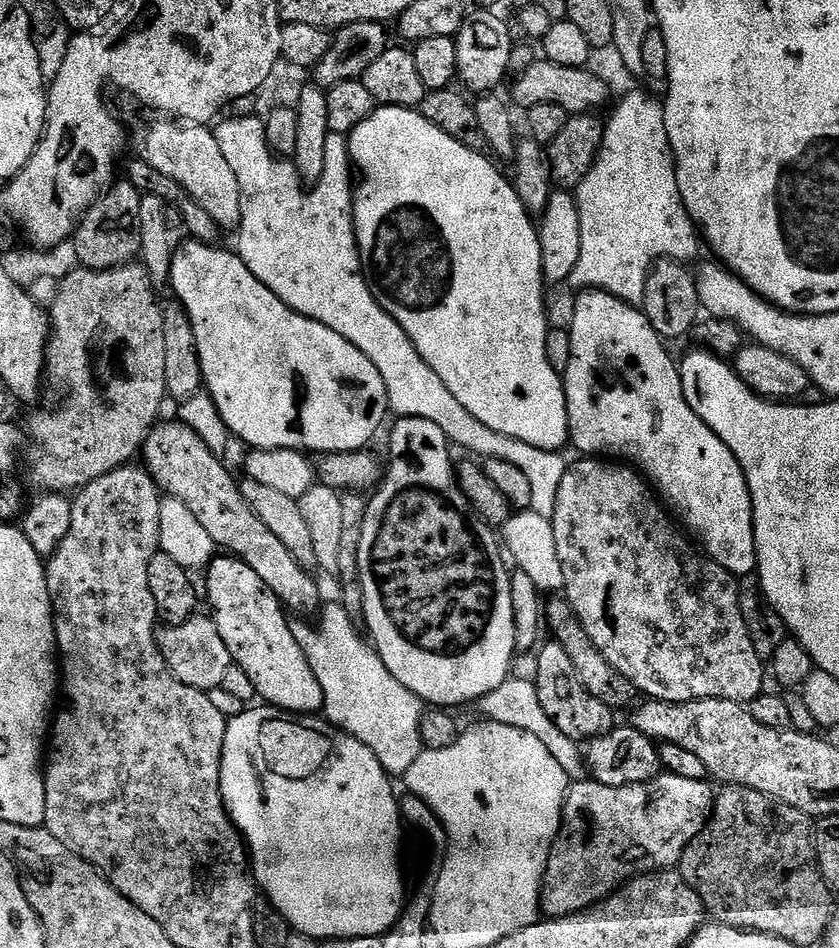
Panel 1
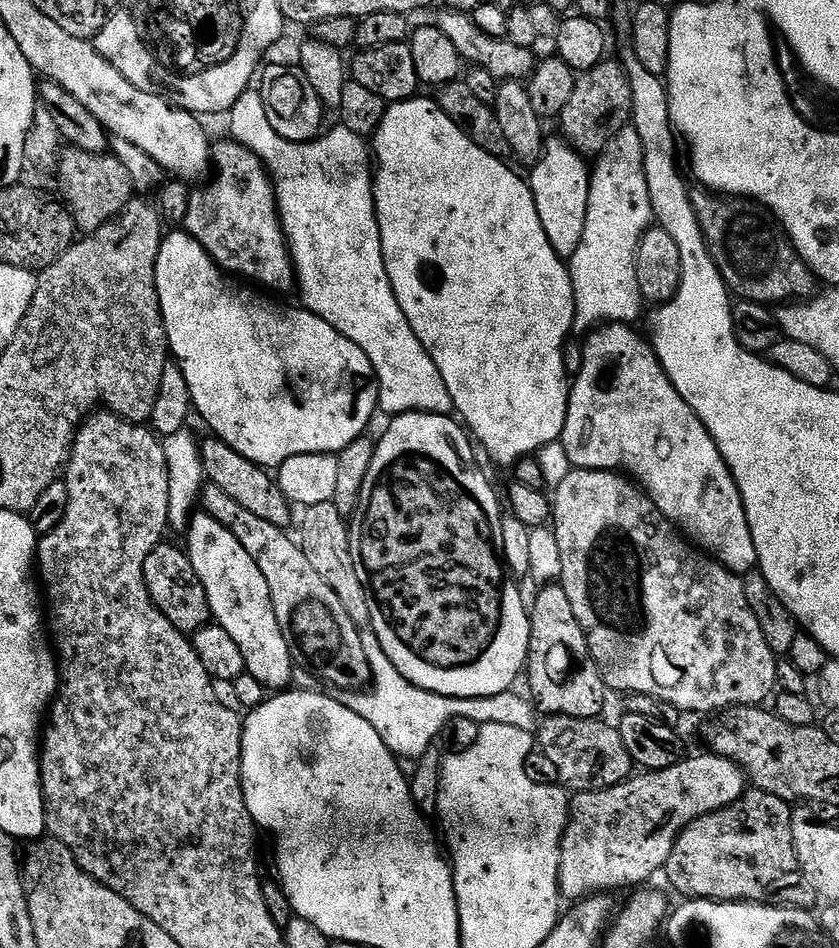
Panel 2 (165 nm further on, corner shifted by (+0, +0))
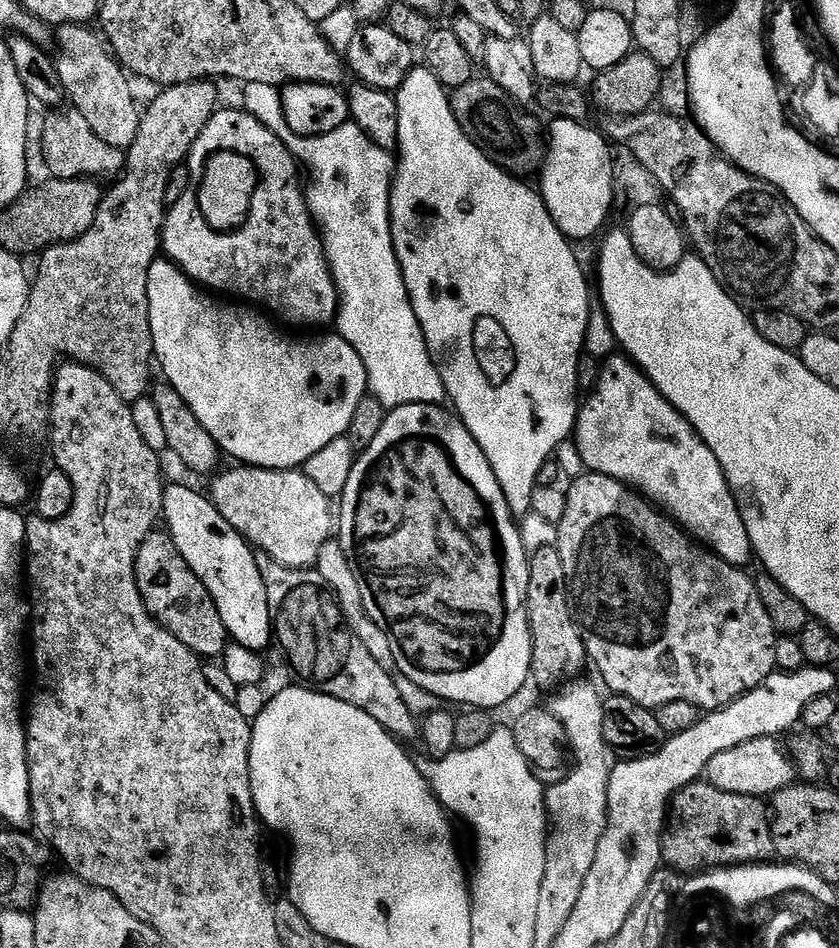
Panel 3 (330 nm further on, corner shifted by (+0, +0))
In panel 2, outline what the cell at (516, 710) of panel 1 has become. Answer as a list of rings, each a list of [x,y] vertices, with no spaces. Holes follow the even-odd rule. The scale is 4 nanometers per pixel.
[[[371,630],[361,631],[362,650],[366,650],[366,662],[370,662],[372,683],[365,692],[343,693],[342,702],[354,714],[366,718],[374,730],[378,730],[378,738],[386,742],[392,755],[397,758],[415,762],[424,756],[437,743],[442,726],[450,722],[450,718],[470,718],[470,722],[480,725],[501,724],[515,726],[517,730],[535,733],[538,728],[538,713],[527,695],[519,696],[516,690],[502,694],[483,696],[482,698],[454,698],[422,690],[408,681],[386,658],[386,650],[378,642],[376,633]],[[537,719],[537,720],[536,720]],[[405,756],[405,757],[404,757]]]

